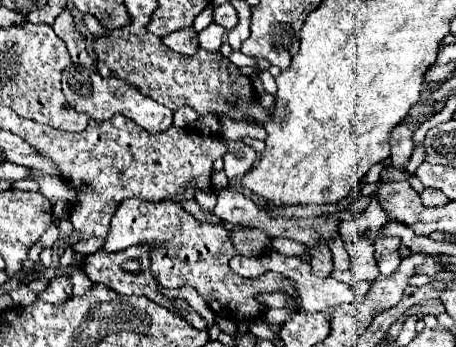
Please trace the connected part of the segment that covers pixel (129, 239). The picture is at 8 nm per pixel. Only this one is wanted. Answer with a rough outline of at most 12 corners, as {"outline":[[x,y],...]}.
{"outline":[[125,199],[103,247],[145,241],[153,277],[195,287],[219,317],[255,319],[279,273],[243,279],[223,225],[171,199]]}

